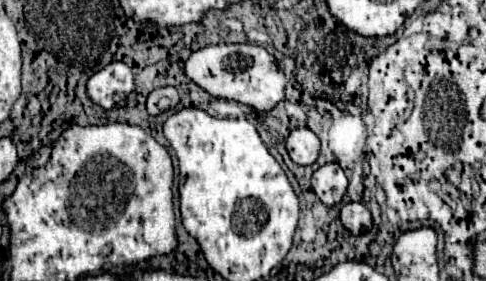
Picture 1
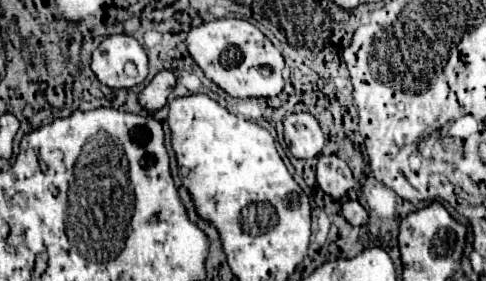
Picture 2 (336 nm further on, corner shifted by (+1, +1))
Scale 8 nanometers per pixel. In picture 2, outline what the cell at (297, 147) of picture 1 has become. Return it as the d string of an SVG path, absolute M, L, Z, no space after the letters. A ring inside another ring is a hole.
M290 114L284 120L284 142L296 158L314 158L322 152L326 140L318 126L318 120L308 114Z

